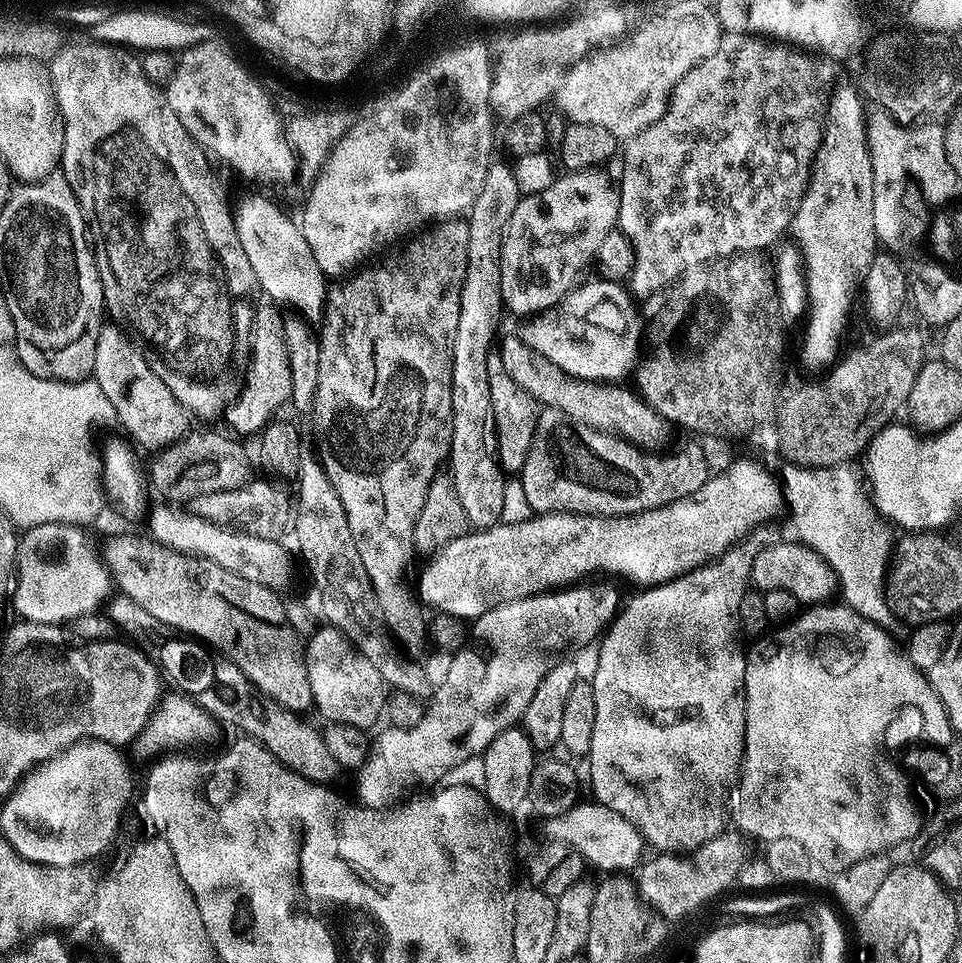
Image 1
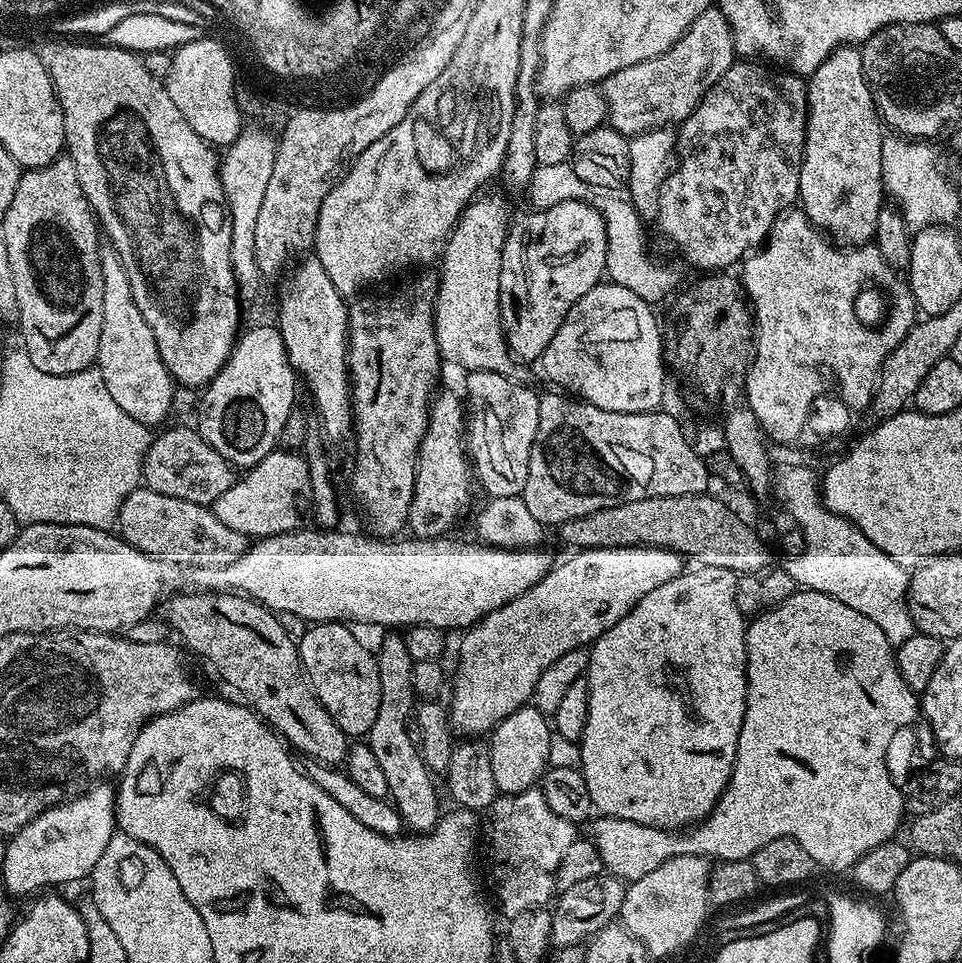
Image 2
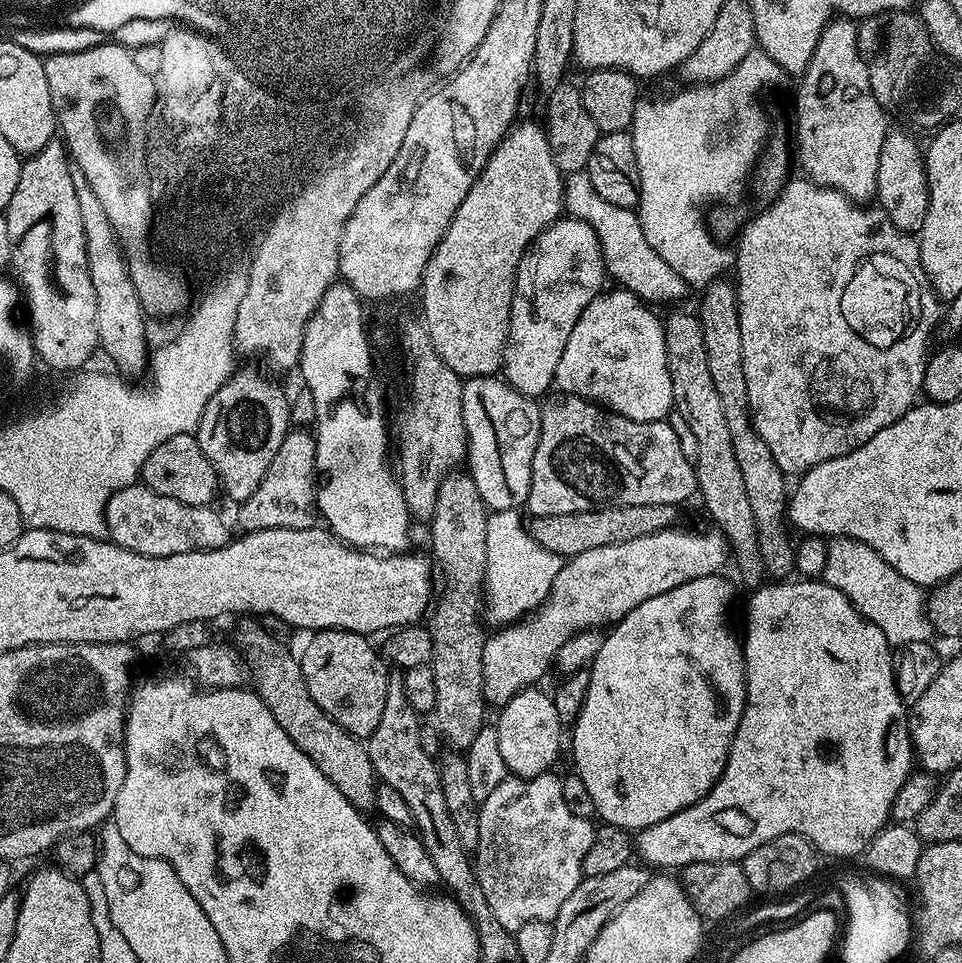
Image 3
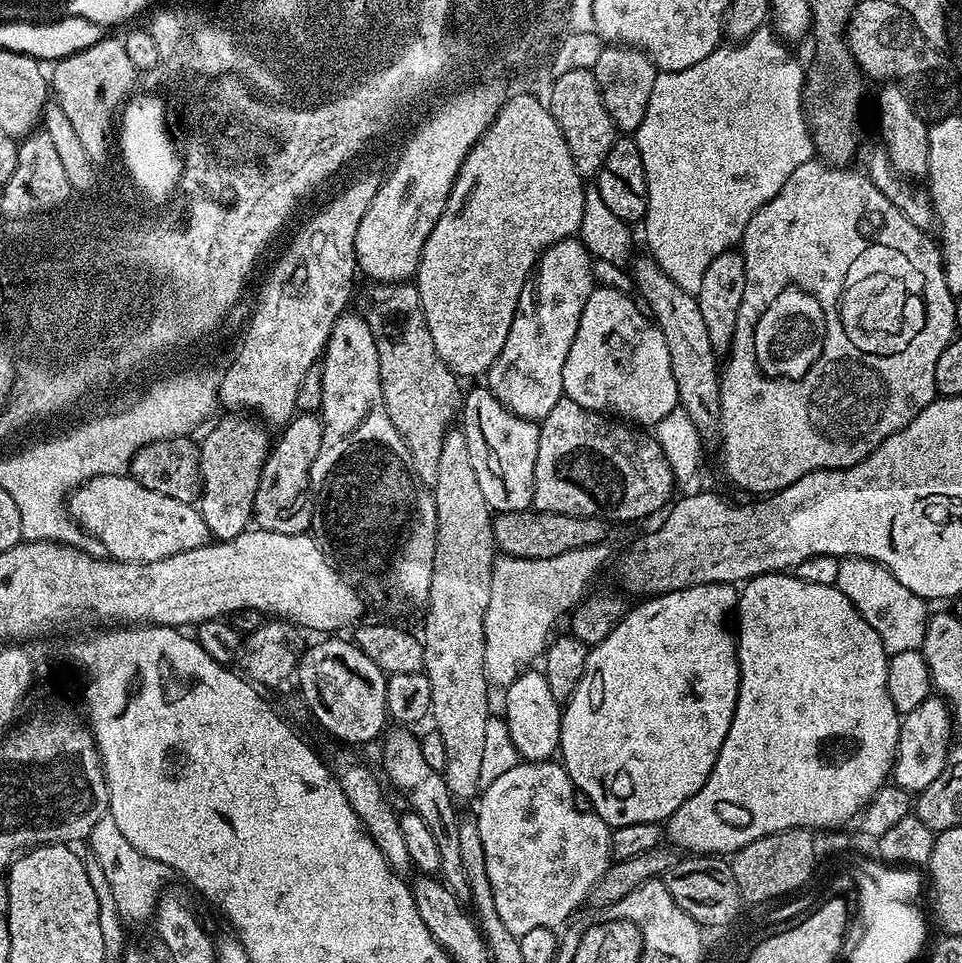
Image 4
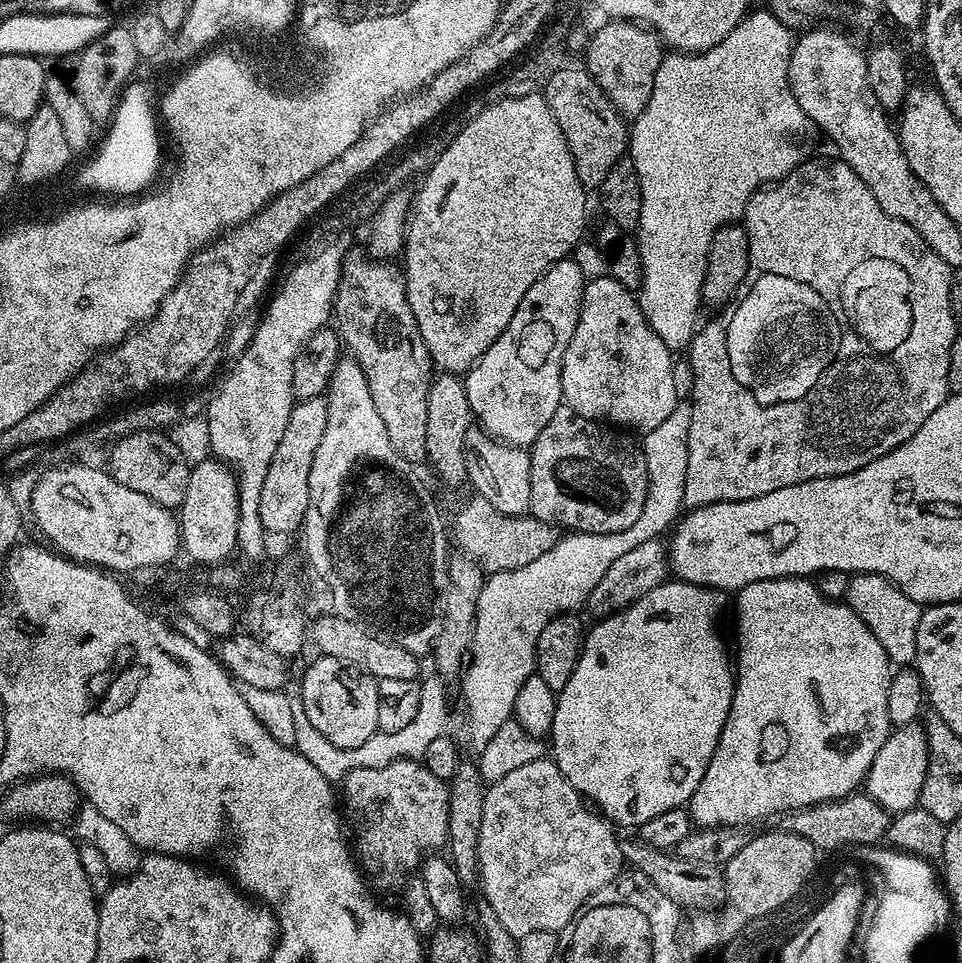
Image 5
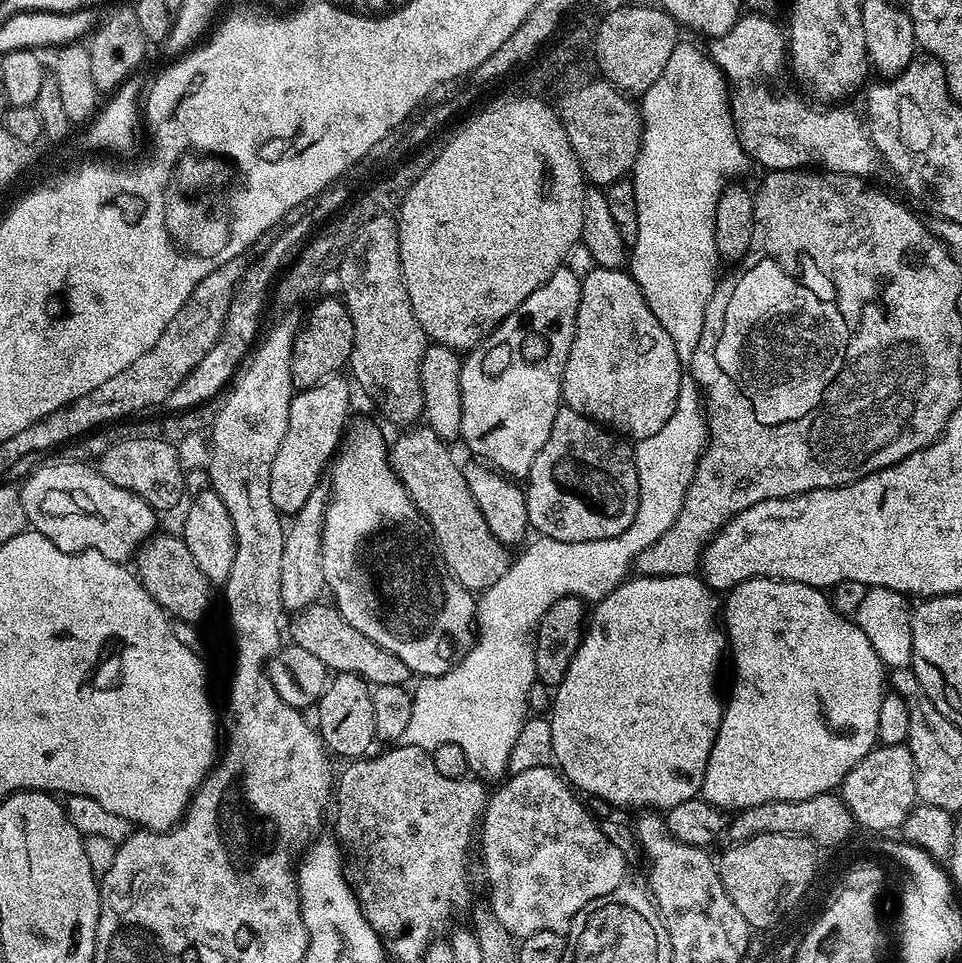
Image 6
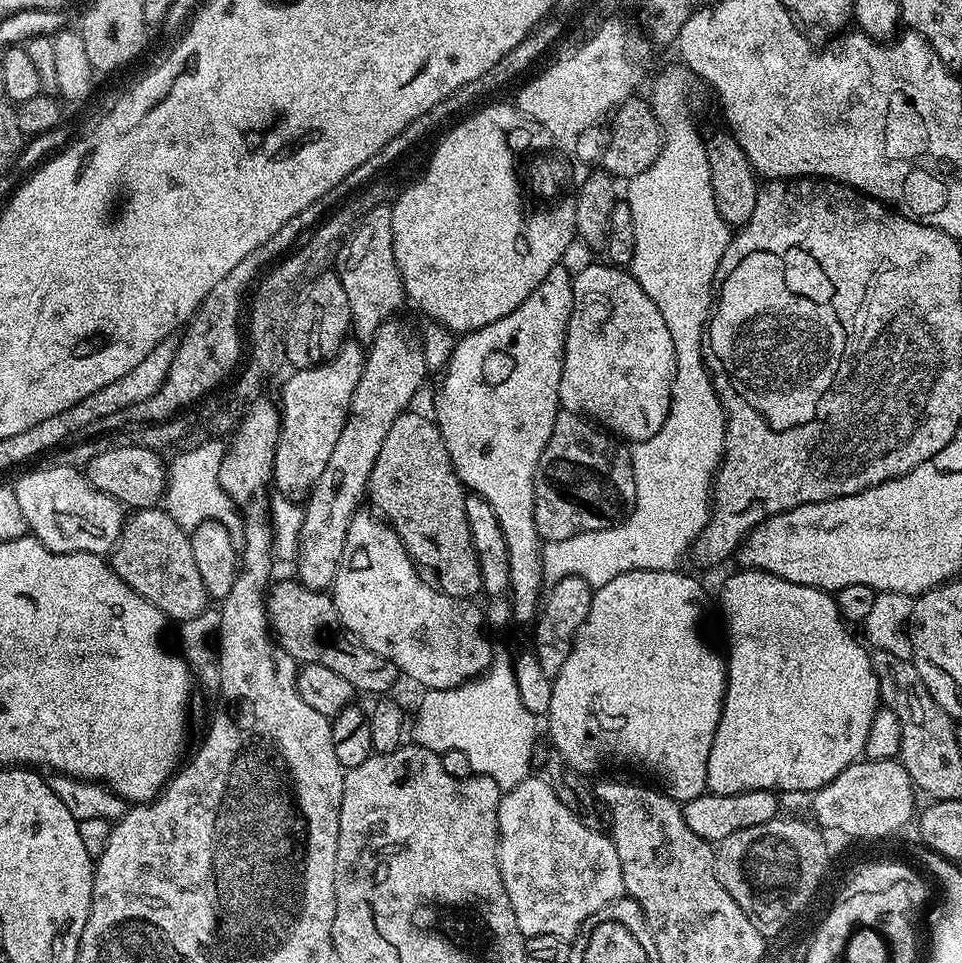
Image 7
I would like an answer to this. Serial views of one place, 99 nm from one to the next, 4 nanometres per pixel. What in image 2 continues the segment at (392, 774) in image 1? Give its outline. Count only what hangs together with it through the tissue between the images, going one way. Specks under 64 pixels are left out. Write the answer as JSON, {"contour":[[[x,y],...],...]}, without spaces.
{"contour":[[[643,546],[639,548],[586,548],[573,551],[568,555],[572,556],[566,557],[561,564],[559,561],[553,566],[529,592],[524,592],[518,598],[506,602],[498,610],[481,616],[478,623],[472,625],[461,635],[464,637],[460,640],[460,665],[456,668],[456,681],[453,684],[451,681],[450,684],[450,696],[452,692],[450,723],[457,733],[469,732],[467,735],[472,738],[479,737],[481,735],[479,732],[491,733],[496,725],[501,724],[510,714],[514,714],[514,710],[525,707],[531,701],[532,692],[538,686],[538,678],[542,678],[545,670],[554,662],[558,662],[558,658],[562,658],[562,654],[566,654],[575,648],[587,649],[595,644],[603,632],[610,630],[610,626],[617,624],[635,604],[642,602],[642,598],[646,598],[646,594],[650,594],[650,590],[658,590],[658,586],[662,586],[662,582],[670,582],[670,578],[678,578],[686,571],[685,557],[670,548],[645,548]]]}

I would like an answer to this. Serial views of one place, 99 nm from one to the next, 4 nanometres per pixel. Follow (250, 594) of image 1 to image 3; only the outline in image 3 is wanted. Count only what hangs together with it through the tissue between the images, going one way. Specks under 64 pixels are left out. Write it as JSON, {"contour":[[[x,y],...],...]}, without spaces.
{"contour":[[[255,619],[245,620],[248,621],[236,628],[234,648],[241,655],[247,671],[250,673],[250,680],[256,683],[254,685],[256,695],[262,698],[262,702],[266,702],[270,714],[274,714],[274,722],[278,722],[278,726],[282,726],[282,730],[286,730],[286,734],[290,734],[290,738],[296,743],[298,750],[302,750],[302,754],[306,754],[306,758],[310,758],[310,762],[314,762],[314,766],[318,766],[318,770],[322,770],[322,774],[326,774],[326,778],[330,778],[330,782],[334,782],[334,786],[338,786],[340,793],[355,808],[359,808],[365,814],[371,813],[376,807],[378,777],[372,768],[367,747],[357,737],[351,736],[342,726],[338,726],[338,722],[331,720],[320,709],[318,702],[314,702],[314,698],[310,698],[306,678],[300,669],[300,661],[295,655],[291,656],[288,653],[284,642],[269,634]]]}

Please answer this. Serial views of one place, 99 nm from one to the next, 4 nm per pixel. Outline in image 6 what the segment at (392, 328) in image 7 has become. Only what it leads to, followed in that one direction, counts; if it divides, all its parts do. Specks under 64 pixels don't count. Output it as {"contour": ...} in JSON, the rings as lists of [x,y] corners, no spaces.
{"contour":[[[321,486],[313,490],[310,498],[306,498],[306,506],[290,517],[284,534],[282,546],[282,584],[280,586],[280,607],[295,614],[301,608],[309,608],[311,604],[325,595],[326,585],[322,574],[322,526],[330,495],[327,487]]]}

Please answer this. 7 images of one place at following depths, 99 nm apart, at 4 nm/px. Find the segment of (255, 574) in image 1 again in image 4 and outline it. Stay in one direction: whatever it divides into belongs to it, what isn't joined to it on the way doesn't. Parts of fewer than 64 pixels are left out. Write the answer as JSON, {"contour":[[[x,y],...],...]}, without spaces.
{"contour":[[[128,474],[87,480],[72,493],[70,512],[84,532],[102,542],[104,552],[113,560],[158,562],[158,558],[200,548],[210,540],[196,504],[178,502],[178,498],[166,498],[166,494],[146,490],[146,486]]]}

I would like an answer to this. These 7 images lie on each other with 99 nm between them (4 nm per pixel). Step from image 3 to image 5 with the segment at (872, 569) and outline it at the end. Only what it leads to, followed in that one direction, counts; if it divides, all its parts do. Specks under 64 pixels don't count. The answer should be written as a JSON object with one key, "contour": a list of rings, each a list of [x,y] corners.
{"contour":[[[869,572],[855,573],[848,582],[846,602],[866,622],[870,634],[882,642],[889,661],[896,666],[908,666],[916,659],[916,639],[921,605],[911,600],[894,581]]]}

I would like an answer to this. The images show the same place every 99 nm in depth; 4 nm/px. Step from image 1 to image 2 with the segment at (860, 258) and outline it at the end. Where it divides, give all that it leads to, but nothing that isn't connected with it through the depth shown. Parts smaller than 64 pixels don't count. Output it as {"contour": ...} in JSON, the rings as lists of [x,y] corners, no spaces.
{"contour":[[[856,46],[836,48],[820,63],[818,70],[814,70],[807,86],[808,129],[804,139],[804,161],[800,167],[799,207],[807,214],[808,221],[837,245],[869,243],[876,234],[880,209],[886,204],[882,174],[882,144],[886,132],[864,77],[861,49]]]}

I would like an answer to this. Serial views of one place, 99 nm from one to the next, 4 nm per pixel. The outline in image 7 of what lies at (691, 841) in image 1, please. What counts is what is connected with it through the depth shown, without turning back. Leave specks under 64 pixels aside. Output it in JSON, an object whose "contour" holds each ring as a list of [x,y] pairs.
{"contour":[[[638,570],[618,574],[606,582],[606,586],[595,589],[590,602],[590,614],[586,614],[586,622],[578,630],[574,638],[574,646],[570,650],[570,658],[566,658],[562,670],[552,680],[550,694],[550,710],[546,717],[548,732],[552,735],[552,744],[561,760],[574,771],[581,774],[596,772],[607,764],[633,764],[652,776],[657,776],[659,787],[667,792],[673,800],[683,802],[698,798],[706,791],[708,779],[706,770],[710,762],[710,746],[714,746],[714,734],[718,730],[720,715],[724,709],[724,690],[726,687],[726,660],[704,641],[704,632],[700,623],[704,620],[704,588],[692,576],[681,570],[655,572],[654,570]]]}

